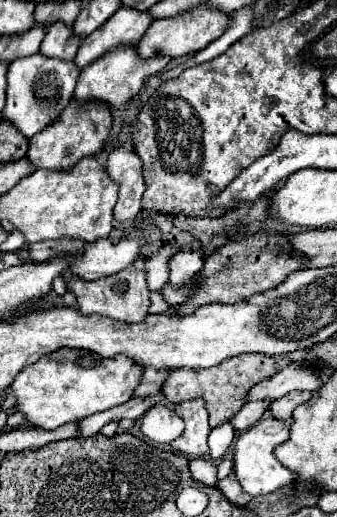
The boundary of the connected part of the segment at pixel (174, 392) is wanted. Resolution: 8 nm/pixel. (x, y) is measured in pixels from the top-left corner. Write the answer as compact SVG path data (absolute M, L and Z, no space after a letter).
M240 354L234 358L224 360L218 366L212 368L176 368L168 374L162 394L172 402L172 404L182 404L186 400L202 398L206 402L206 410L210 416L210 426L218 428L226 420L230 420L242 406L246 392L258 384L264 378L270 378L276 372L276 360L272 356L264 354Z

